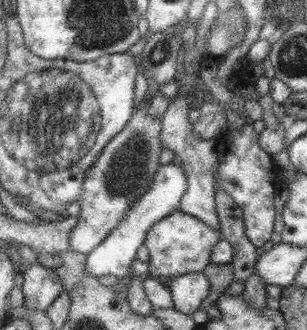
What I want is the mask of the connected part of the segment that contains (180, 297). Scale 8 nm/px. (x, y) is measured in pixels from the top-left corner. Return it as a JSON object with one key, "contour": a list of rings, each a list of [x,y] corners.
{"contour":[[[202,272],[177,275],[168,282],[172,305],[176,311],[184,314],[194,313],[200,307],[209,288],[208,278]]]}

